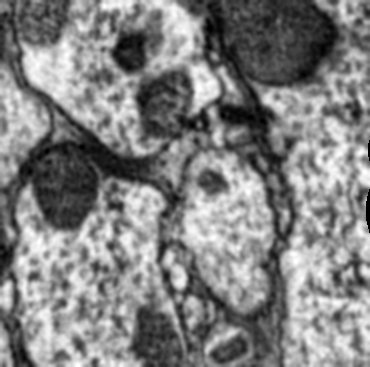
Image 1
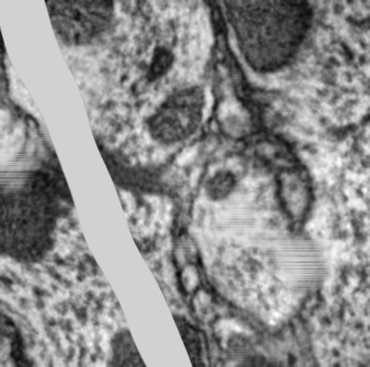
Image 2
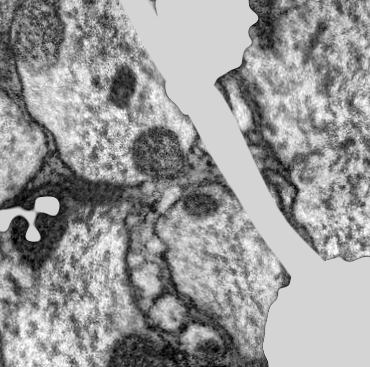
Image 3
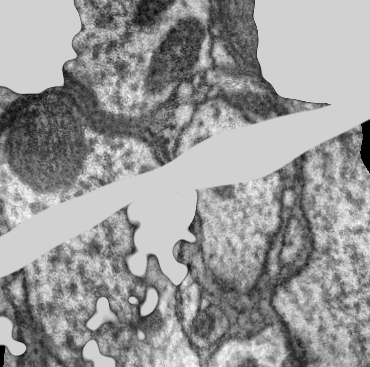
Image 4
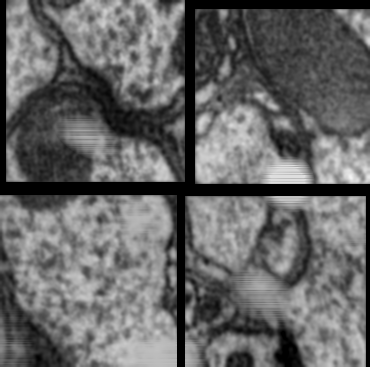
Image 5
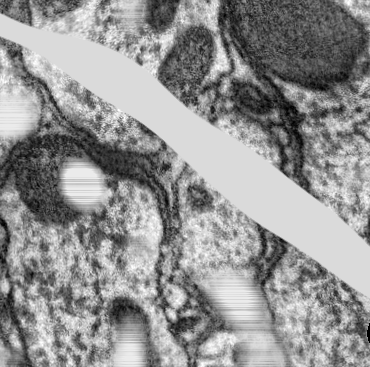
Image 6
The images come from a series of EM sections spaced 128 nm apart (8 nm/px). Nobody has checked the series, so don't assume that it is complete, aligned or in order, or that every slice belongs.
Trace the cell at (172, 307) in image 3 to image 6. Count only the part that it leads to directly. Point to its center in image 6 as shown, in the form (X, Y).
(194, 323)

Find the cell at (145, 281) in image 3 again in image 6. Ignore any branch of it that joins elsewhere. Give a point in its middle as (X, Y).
(176, 295)

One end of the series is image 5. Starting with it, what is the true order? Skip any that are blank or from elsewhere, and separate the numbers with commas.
5, 4, 6, 1, 2, 3

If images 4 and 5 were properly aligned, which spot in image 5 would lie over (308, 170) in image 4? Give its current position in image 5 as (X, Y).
(310, 160)

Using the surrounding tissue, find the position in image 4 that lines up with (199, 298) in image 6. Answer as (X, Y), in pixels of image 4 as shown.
(210, 303)

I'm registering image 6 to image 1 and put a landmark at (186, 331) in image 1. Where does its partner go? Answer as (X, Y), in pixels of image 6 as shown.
(177, 344)

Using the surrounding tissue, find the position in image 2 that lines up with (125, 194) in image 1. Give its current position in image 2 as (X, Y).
(143, 195)

